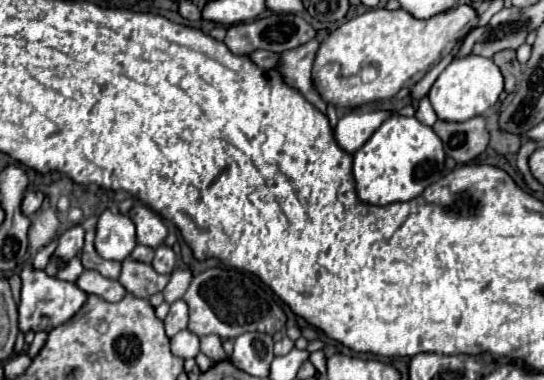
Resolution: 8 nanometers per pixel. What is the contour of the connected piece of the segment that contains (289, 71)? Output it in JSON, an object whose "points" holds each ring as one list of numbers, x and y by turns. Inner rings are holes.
{"points":[[314,37,310,43,304,43,302,47,290,49,282,53,282,67,278,71,284,75,286,83,296,87,310,103,314,103,322,113,326,113,326,101,314,91,312,87,312,65,314,65,314,55,318,53,320,41]]}

